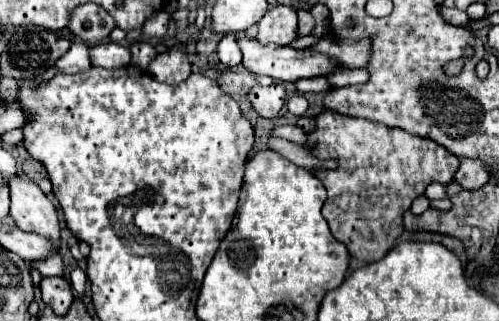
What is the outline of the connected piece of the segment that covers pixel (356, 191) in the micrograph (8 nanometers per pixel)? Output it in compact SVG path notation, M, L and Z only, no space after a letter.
M324 110L320 116L316 116L316 130L308 134L306 148L320 160L332 158L338 162L334 170L314 172L322 180L328 192L328 200L322 208L322 214L334 238L346 244L350 256L358 262L368 262L368 264L384 258L384 254L394 246L396 238L404 232L402 216L406 210L410 210L414 198L422 196L426 186L432 182L440 182L444 186L450 184L454 180L456 170L460 168L460 160L444 146L436 144L434 140L412 136L408 132L402 132L400 128L388 128L372 120L344 116L334 110Z

